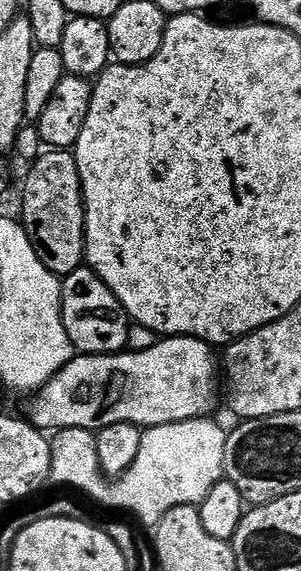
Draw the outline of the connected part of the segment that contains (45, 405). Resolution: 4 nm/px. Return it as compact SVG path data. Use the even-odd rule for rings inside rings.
M169 336L156 341L156 344L140 352L124 350L100 356L72 356L71 361L47 385L30 397L31 423L44 430L83 428L87 432L97 433L114 423L131 423L146 430L173 422L210 417L215 408L215 372L217 376L217 356L211 353L214 352L212 345L198 340L196 336Z

